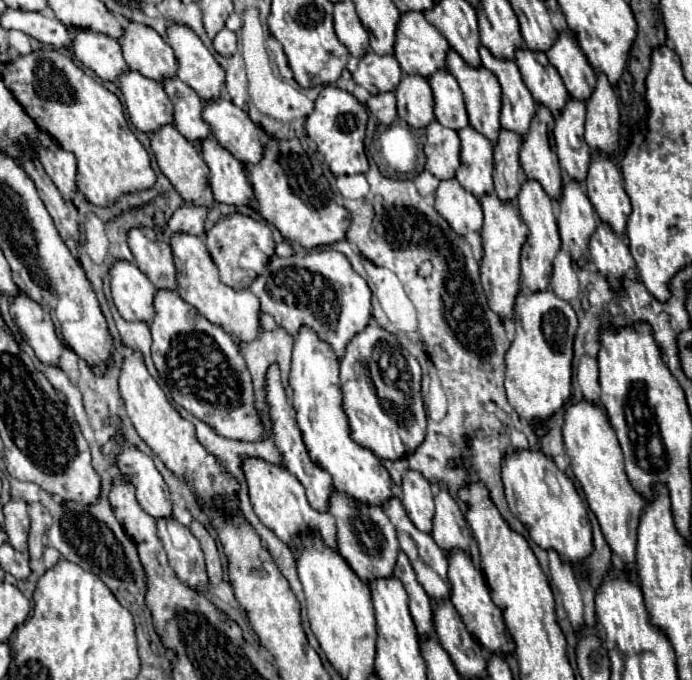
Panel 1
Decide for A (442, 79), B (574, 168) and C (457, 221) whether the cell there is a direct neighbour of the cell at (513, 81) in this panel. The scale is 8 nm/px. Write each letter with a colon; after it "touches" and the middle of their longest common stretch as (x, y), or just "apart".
A: apart
B: apart
C: apart

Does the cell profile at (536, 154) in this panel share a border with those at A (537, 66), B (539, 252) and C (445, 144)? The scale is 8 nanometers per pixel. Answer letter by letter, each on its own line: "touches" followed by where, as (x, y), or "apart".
A: touches (546, 107)
B: touches (541, 186)
C: apart

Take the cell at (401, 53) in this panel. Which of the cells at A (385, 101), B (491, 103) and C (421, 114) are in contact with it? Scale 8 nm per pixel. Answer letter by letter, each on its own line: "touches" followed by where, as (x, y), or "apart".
A: apart
B: touches (445, 57)
C: touches (415, 73)

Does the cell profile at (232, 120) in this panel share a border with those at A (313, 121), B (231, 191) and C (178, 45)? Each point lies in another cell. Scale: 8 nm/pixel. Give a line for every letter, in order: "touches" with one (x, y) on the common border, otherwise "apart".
A: apart
B: touches (228, 151)
C: touches (214, 99)

